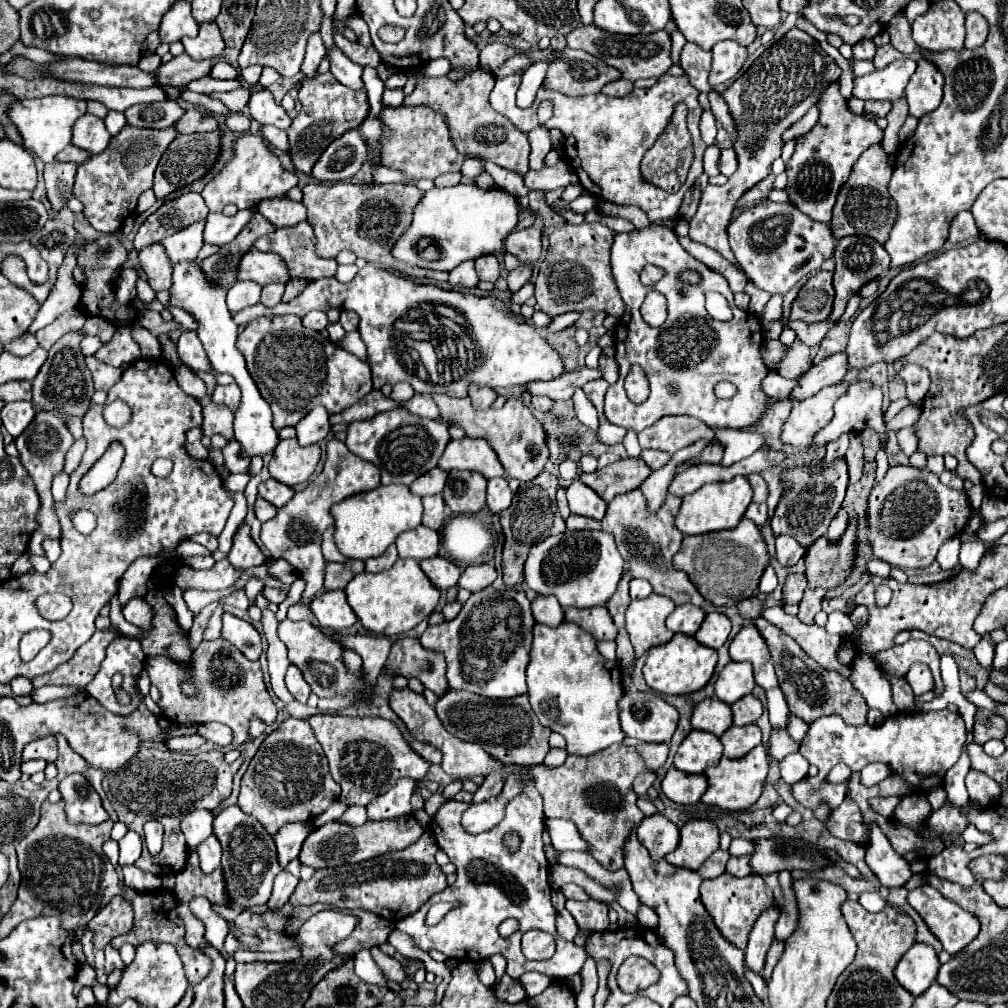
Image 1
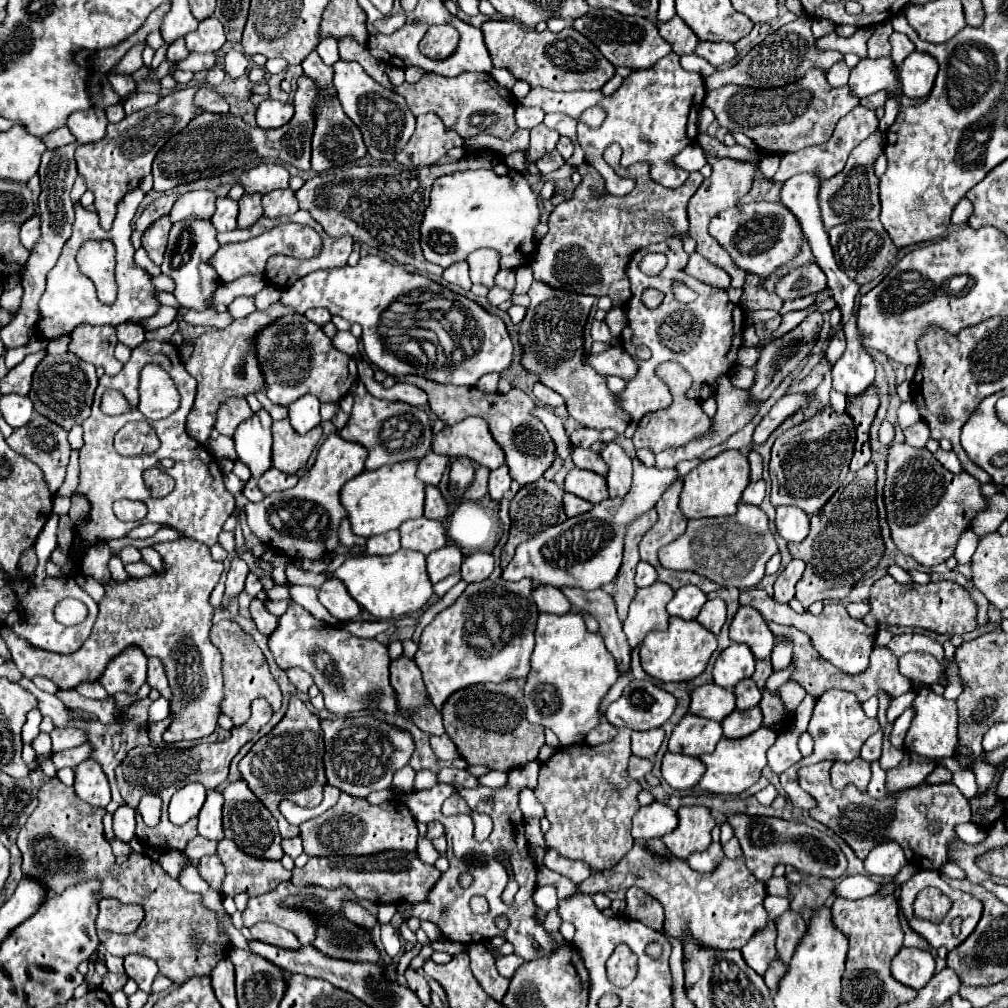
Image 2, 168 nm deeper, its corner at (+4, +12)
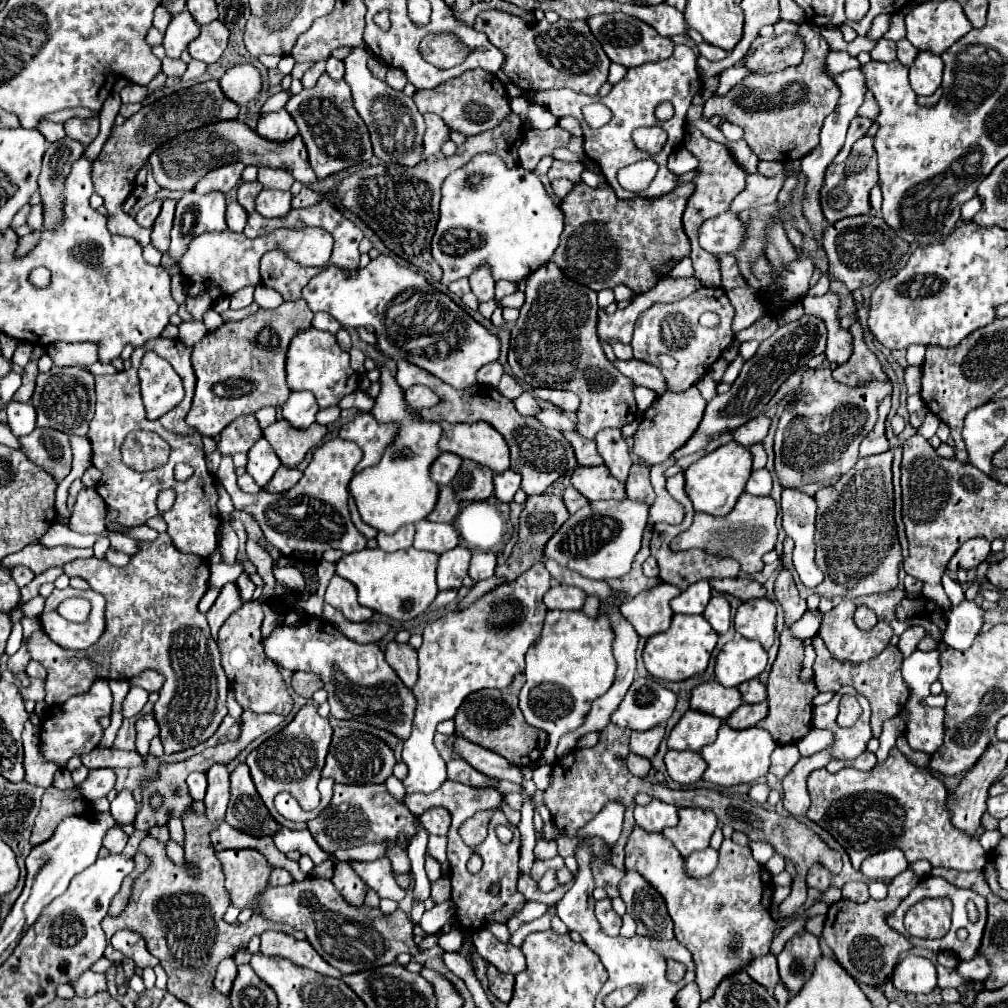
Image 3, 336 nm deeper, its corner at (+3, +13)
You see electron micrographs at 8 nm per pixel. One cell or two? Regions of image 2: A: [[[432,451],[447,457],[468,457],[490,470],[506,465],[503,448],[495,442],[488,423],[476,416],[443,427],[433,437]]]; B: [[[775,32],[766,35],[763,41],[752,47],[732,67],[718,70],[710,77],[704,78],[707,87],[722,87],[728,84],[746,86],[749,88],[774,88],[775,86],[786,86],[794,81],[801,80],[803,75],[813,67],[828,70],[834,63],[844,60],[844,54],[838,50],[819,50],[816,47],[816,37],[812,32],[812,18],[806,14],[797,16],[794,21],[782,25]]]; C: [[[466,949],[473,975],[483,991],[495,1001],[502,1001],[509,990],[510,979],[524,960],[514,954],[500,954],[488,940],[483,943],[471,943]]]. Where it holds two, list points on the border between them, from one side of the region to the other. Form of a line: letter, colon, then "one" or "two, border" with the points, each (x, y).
A: one
B: one
C: two, border (483, 943), (483, 946), (494, 958), (496, 969), (509, 979)

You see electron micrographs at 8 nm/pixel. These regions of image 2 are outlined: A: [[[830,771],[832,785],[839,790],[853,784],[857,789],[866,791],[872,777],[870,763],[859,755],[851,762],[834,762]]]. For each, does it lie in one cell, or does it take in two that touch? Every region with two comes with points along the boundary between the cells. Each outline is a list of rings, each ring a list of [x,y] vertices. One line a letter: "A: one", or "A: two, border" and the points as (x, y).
A: one

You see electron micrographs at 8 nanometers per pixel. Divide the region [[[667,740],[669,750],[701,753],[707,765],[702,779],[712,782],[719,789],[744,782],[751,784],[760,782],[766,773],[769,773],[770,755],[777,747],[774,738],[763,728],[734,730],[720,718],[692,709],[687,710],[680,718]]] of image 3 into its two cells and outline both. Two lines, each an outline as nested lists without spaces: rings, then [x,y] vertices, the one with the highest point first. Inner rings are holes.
[[[689,709],[671,730],[667,739],[669,750],[701,753],[704,746],[716,741],[724,721],[712,714]]]
[[[725,722],[718,730],[717,738],[712,744],[704,746],[701,755],[706,761],[706,770],[702,779],[706,782],[725,789],[737,784],[757,783],[769,773],[770,755],[777,747],[777,743],[772,736],[763,728],[752,727],[745,730],[734,730]]]

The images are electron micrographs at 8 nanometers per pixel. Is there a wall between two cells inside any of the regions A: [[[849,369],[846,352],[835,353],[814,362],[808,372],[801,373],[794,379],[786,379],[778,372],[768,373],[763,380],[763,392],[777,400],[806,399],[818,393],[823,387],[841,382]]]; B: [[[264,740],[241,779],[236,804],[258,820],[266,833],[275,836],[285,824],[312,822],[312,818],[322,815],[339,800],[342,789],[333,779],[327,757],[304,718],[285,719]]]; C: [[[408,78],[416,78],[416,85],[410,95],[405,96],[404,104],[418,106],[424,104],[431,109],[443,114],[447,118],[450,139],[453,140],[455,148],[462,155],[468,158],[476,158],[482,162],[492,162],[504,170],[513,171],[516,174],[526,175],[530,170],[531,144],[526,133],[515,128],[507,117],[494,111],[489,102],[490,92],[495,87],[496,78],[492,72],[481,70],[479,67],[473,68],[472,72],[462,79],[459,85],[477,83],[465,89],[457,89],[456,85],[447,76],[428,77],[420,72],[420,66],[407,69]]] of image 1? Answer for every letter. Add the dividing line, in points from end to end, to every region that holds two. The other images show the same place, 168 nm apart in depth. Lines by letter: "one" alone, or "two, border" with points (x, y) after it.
A: two, border (806, 372), (789, 393), (789, 398)
B: one
C: one

